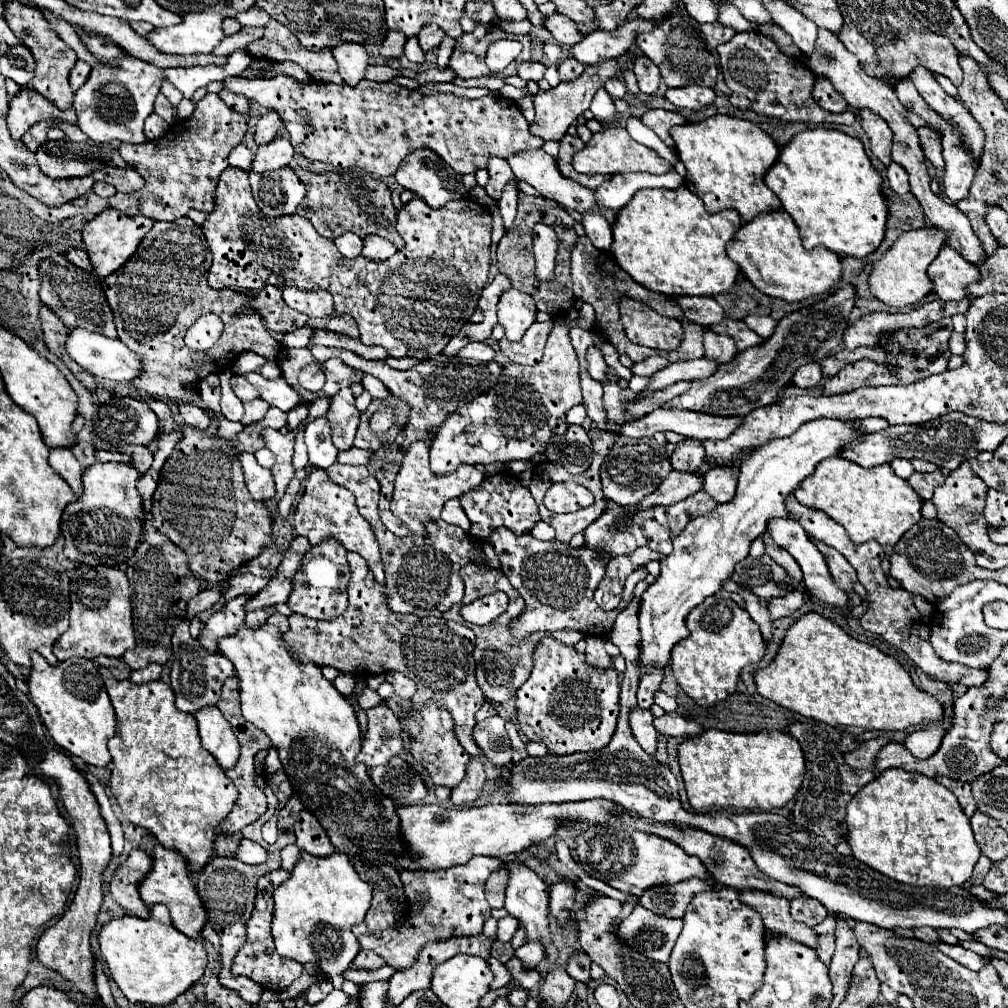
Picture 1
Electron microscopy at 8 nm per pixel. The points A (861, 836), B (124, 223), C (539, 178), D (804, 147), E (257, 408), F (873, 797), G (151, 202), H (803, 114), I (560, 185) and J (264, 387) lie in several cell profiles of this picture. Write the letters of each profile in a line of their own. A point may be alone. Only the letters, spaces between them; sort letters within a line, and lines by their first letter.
A F
B
C I
D
E
G
H
J

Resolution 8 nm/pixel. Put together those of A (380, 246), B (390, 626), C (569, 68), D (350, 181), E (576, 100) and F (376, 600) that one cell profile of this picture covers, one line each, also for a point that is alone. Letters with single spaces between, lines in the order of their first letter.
A
B F
C
D
E

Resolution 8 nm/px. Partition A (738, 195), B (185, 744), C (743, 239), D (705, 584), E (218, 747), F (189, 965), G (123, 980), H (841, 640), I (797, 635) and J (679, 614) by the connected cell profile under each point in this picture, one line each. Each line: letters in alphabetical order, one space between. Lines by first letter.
A
B
C
D J
E
F G
H I

